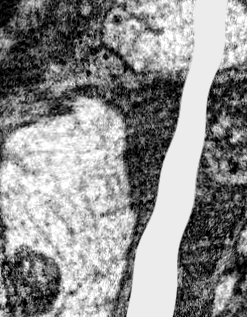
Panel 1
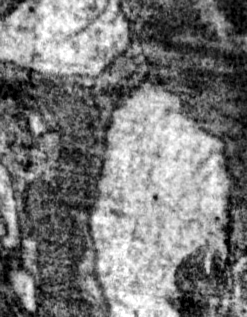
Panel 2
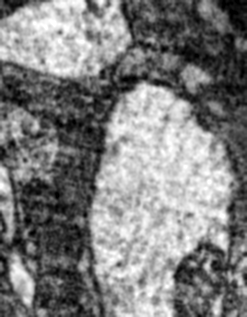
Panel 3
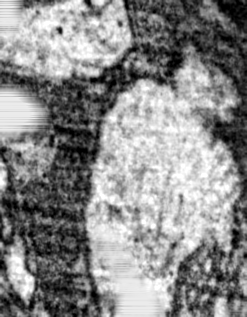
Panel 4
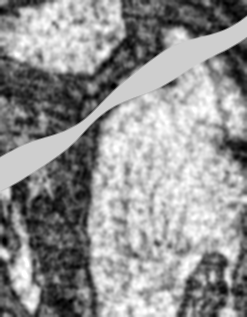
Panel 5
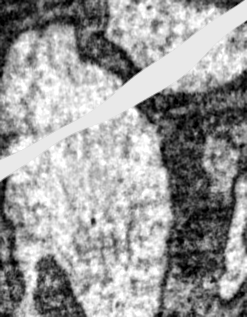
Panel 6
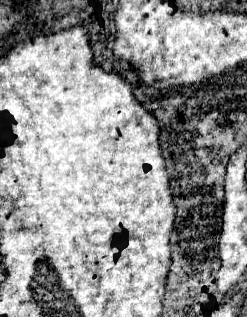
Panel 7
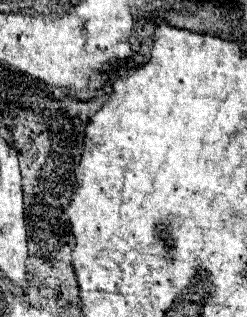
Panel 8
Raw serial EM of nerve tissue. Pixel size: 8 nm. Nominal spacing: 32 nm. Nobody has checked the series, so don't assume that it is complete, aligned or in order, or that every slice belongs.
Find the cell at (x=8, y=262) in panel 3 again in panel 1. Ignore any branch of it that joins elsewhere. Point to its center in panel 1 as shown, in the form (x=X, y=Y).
(x=223, y=292)

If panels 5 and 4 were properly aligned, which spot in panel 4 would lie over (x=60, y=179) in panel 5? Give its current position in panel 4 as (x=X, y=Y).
(x=54, y=168)

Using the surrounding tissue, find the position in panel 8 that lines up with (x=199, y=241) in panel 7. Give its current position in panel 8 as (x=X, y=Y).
(x=47, y=241)

